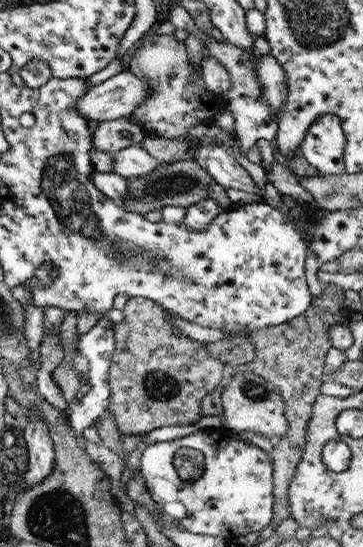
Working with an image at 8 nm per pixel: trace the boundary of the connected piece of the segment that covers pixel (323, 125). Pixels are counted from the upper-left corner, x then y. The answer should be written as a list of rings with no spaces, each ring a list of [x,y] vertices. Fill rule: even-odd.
[[[323,114],[311,125],[298,147],[298,154],[307,160],[307,164],[317,168],[321,175],[345,172],[343,155],[346,139],[341,120],[335,114]]]

